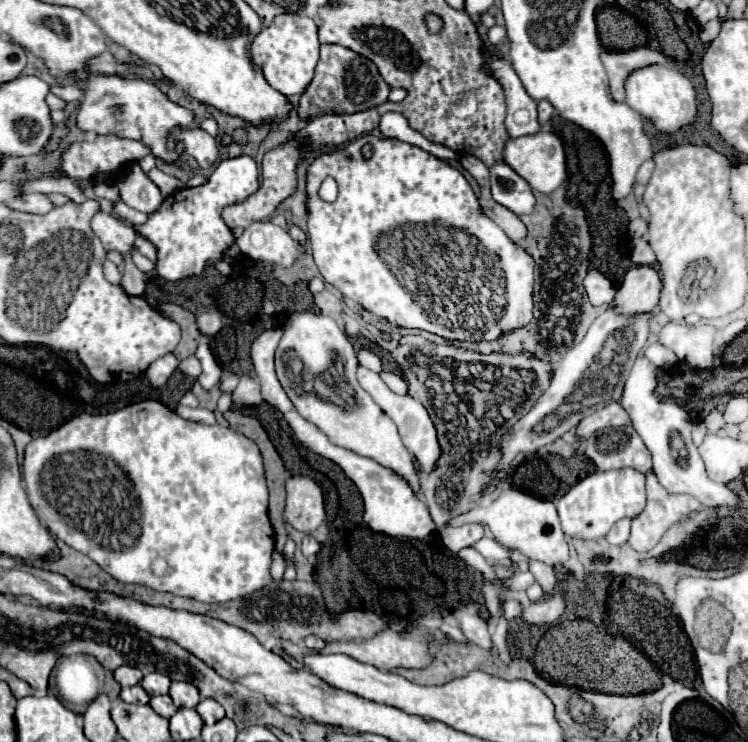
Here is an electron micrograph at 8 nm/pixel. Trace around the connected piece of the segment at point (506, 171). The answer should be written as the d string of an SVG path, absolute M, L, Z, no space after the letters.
M505 162L491 166L491 194L493 198L515 214L531 214L535 206L529 184Z

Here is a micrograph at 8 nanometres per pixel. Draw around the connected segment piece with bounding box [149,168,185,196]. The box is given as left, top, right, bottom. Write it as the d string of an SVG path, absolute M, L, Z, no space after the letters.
M151 168L151 170L149 170L149 178L159 186L159 190L161 190L163 196L169 196L169 194L173 194L175 190L185 188L185 184L183 184L181 180L163 174L159 168Z

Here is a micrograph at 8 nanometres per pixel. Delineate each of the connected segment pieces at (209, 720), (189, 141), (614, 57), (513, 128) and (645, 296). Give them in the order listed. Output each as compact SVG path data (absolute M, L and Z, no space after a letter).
M203 698L203 700L197 704L197 712L199 712L199 716L203 718L205 724L215 724L215 722L219 722L221 718L225 718L223 706L221 706L217 700L213 700L213 698Z
M201 128L195 130L173 130L167 136L167 150L175 150L177 142L183 144L183 152L193 156L201 168L209 168L217 160L217 140Z
M645 46L627 50L627 52L605 52L603 50L601 58L603 58L603 66L609 76L611 94L617 102L625 100L625 80L629 78L629 74L645 66L653 66L653 64L663 64L663 66L671 64L671 60L663 52L651 50Z
M487 42L485 54L489 56L487 68L491 70L493 78L497 78L501 82L505 96L507 96L507 110L509 112L507 112L505 126L507 126L507 132L511 134L511 138L539 132L541 126L537 122L537 102L525 92L519 76L515 74L513 66L509 64L509 60L495 58L489 42Z
M631 268L615 296L615 308L627 316L651 312L659 302L661 278L655 268Z

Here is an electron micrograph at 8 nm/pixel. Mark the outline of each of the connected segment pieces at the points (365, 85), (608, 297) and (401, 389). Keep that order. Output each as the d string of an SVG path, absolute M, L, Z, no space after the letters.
M325 44L325 46L321 46L321 58L315 68L315 78L309 84L309 88L303 92L297 110L299 110L301 118L321 116L321 114L355 114L355 112L363 112L363 110L369 110L369 108L375 108L383 102L387 102L389 90L391 88L381 78L377 66L369 58L365 58L349 48Z
M589 270L587 276L585 276L583 286L585 286L585 292L587 292L593 306L609 304L613 300L613 296L615 296L613 284L599 270Z
M381 372L379 376L381 376L381 380L383 380L395 394L407 394L407 382L405 382L399 374L393 374L393 372Z

